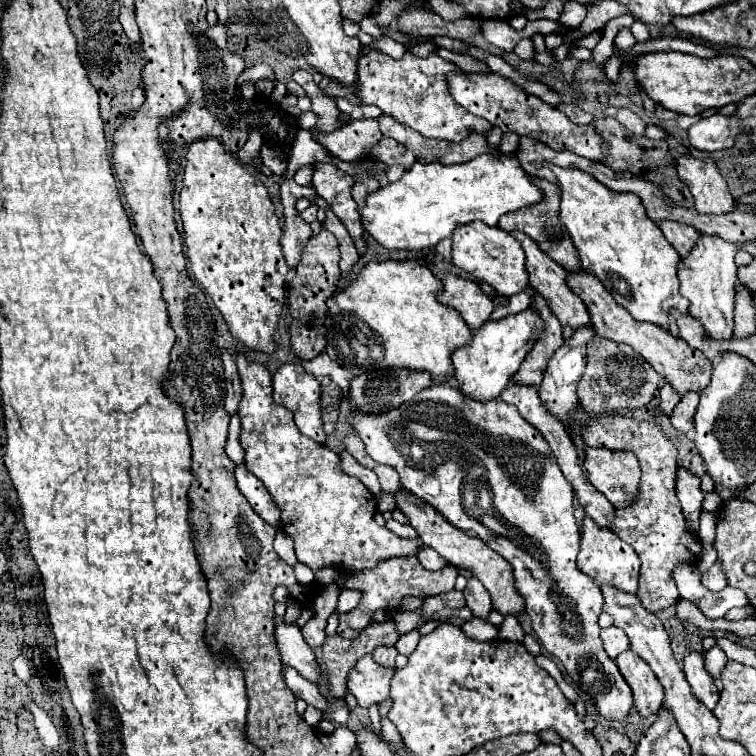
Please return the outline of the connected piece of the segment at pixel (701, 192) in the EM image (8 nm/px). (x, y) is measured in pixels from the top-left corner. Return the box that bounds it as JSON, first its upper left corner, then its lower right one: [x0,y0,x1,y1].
[677,154,735,214]

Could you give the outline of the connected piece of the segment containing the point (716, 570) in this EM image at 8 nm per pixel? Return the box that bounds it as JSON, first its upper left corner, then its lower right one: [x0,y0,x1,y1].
[701,562,727,592]

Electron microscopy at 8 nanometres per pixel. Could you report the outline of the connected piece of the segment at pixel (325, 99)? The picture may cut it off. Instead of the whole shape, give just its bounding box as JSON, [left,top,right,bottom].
[293,70,341,132]

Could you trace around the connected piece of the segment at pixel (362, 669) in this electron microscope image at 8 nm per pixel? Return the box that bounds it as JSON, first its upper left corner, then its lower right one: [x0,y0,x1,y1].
[347,656,395,708]

